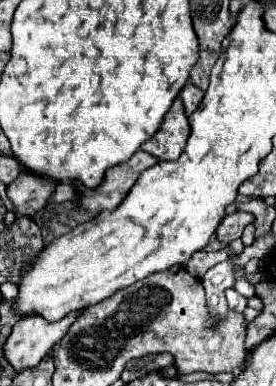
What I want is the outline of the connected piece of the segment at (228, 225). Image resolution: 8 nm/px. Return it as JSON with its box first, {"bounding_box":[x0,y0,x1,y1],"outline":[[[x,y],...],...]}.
{"bounding_box":[216,211,254,243],"outline":[[[236,211],[236,213],[226,215],[226,217],[222,219],[222,223],[220,223],[216,235],[218,235],[220,241],[230,243],[230,241],[242,237],[244,227],[250,225],[250,223],[254,223],[254,215],[252,215],[252,213],[248,213],[248,211]]]}

